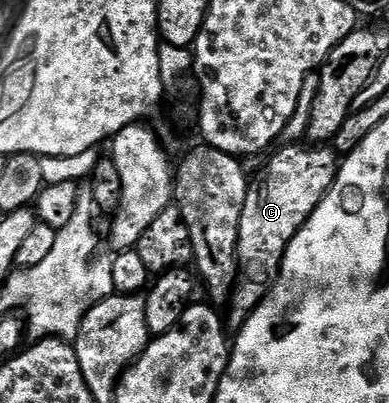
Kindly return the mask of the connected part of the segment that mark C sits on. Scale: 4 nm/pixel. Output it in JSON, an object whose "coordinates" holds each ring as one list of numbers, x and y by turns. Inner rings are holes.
{"coordinates":[[321,143,304,144,274,148,264,158,265,166,252,174,243,215,239,219,237,278,223,309,223,320,230,330,240,331,247,319,251,319,255,307,263,303,269,288,281,274,281,264,291,239,295,239,303,223,307,223,315,207,319,207,337,176,339,157,332,148]]}

